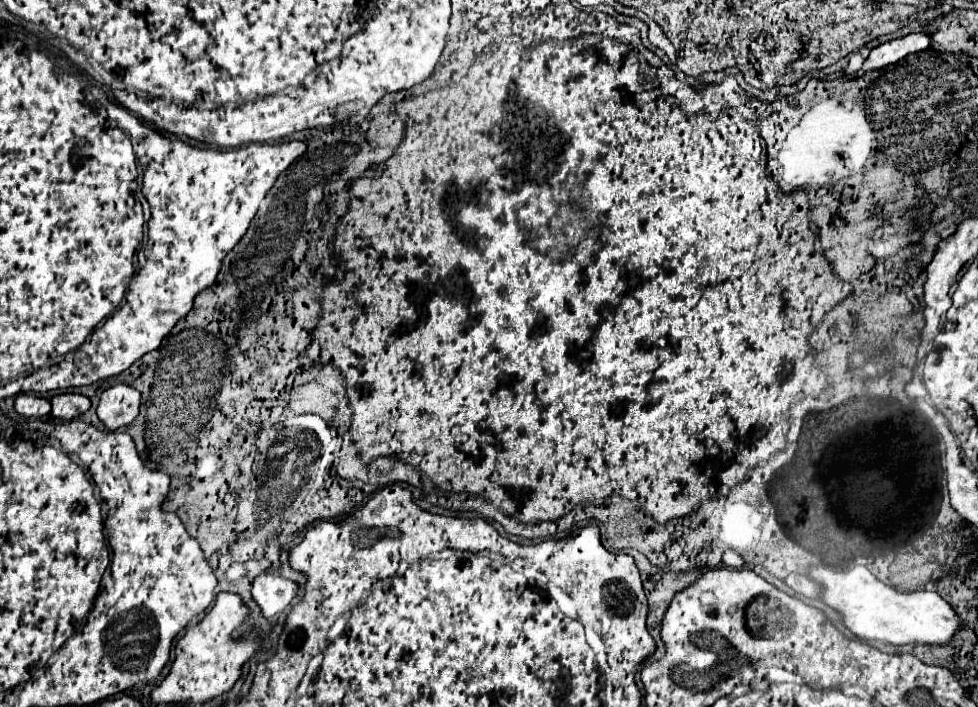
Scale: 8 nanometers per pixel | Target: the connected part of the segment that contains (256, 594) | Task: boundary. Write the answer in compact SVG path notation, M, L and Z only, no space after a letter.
M276 573L272 577L260 575L254 579L252 597L262 607L264 617L276 617L290 605L290 601L296 597L298 589L300 589L300 585L296 581L280 577Z

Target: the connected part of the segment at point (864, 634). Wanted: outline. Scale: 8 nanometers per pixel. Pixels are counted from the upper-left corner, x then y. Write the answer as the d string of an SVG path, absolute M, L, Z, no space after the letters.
M810 567L808 575L822 583L822 601L836 609L844 617L846 627L864 641L884 641L890 645L948 645L960 631L960 615L936 591L900 593L876 579L866 567L854 567L850 571Z

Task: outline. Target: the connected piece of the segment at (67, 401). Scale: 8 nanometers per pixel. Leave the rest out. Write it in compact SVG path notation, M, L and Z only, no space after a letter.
M60 393L60 395L54 395L50 403L52 403L52 415L64 421L76 419L90 407L90 399L80 393Z

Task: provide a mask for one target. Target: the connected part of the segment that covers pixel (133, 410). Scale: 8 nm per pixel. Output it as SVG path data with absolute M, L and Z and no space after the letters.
M118 383L118 385L112 385L110 389L102 391L96 413L98 413L100 421L108 429L114 431L118 427L130 425L138 417L140 401L142 401L142 393L138 389Z

